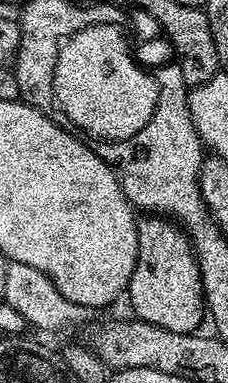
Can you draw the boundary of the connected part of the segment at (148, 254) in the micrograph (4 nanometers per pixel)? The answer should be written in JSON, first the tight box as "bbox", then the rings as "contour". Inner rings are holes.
{"bbox":[128,214,207,334],"contour":[[[143,214],[138,219],[138,252],[136,269],[132,269],[128,299],[137,318],[145,323],[160,325],[168,333],[195,334],[207,318],[206,298],[189,235],[179,224],[161,216]]]}

